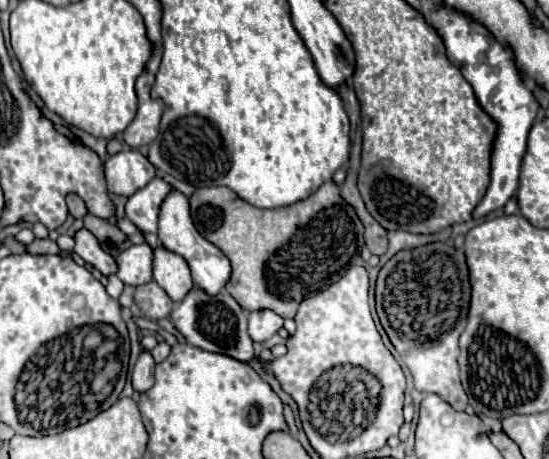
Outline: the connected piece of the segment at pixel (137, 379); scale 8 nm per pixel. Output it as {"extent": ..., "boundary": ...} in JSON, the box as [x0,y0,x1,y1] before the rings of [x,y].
{"extent":[133,350,155,392],"boundary":[[[143,350],[133,368],[133,388],[137,392],[145,392],[153,386],[153,370],[155,370],[155,360],[153,360],[151,352]]]}

